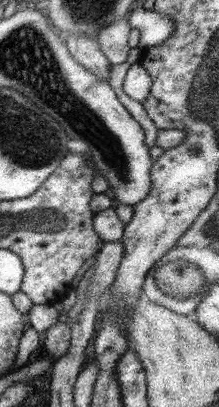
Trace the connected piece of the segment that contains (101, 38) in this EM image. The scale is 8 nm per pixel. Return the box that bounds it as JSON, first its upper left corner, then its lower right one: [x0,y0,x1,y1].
[96,17,132,65]

